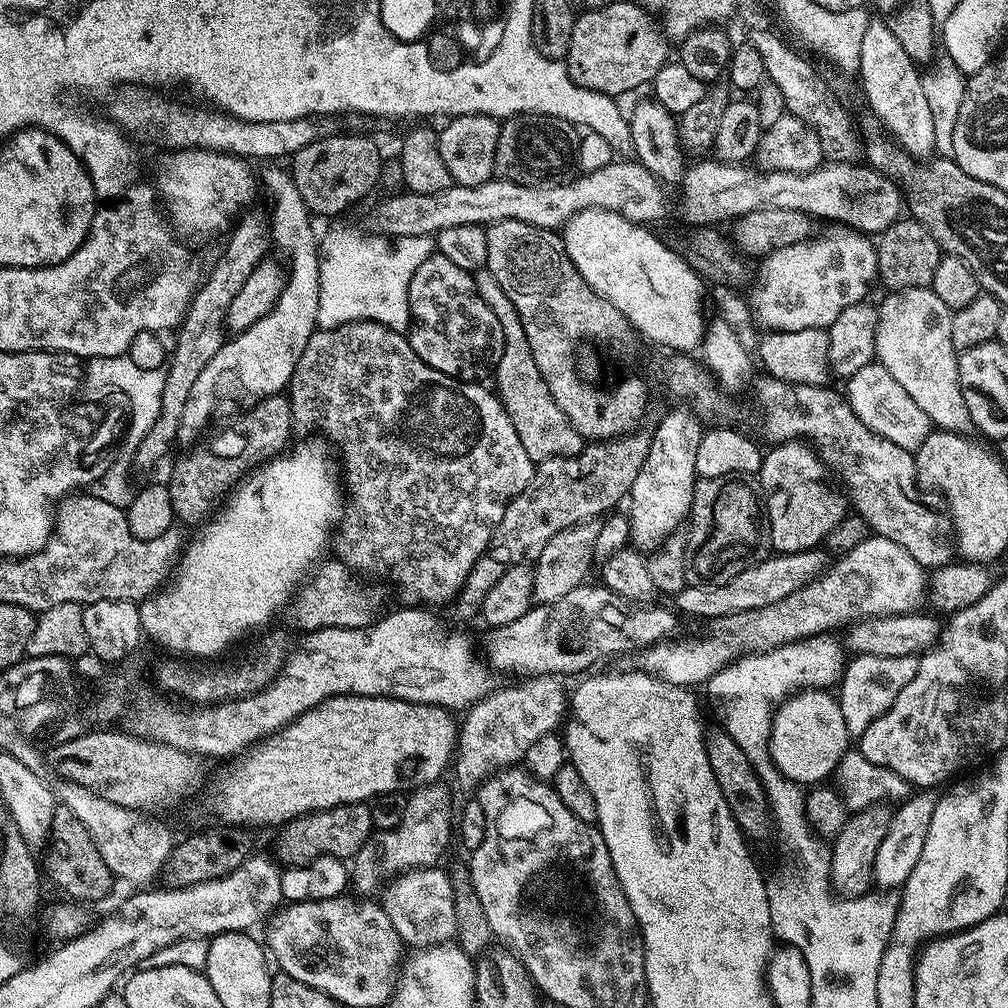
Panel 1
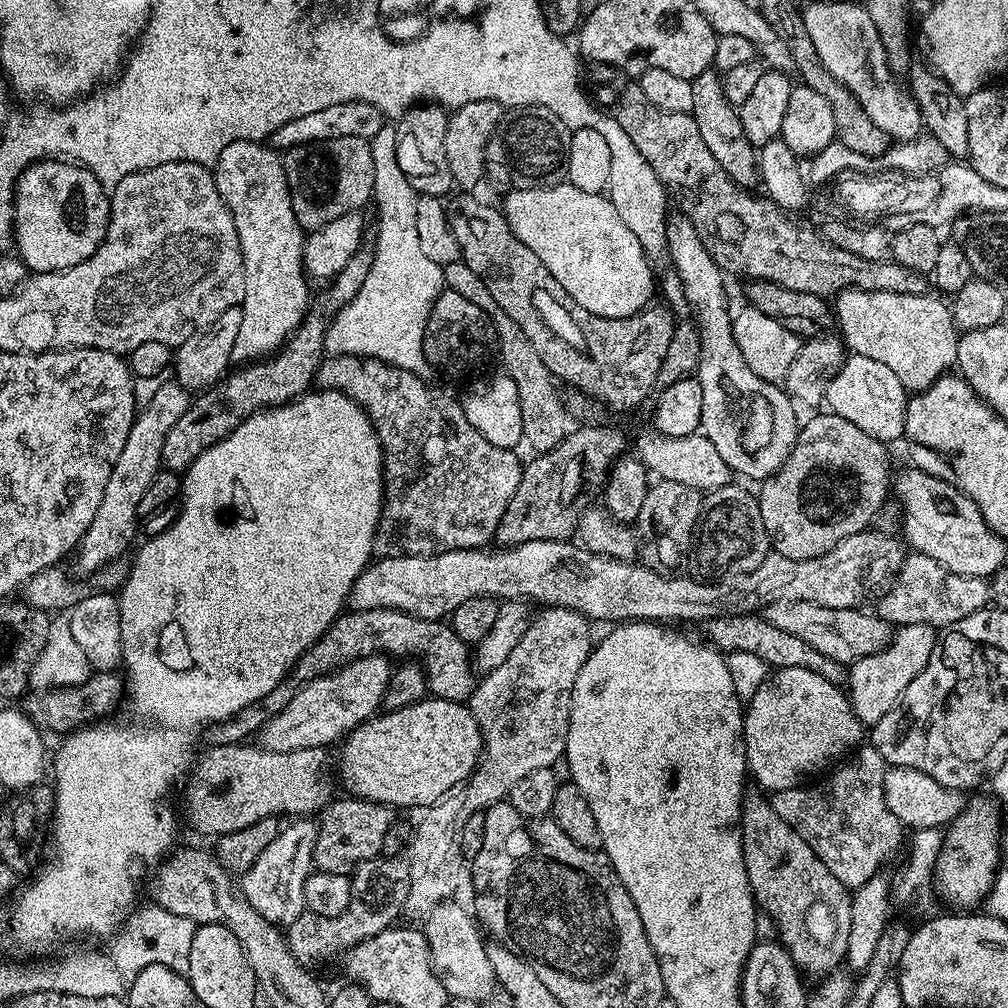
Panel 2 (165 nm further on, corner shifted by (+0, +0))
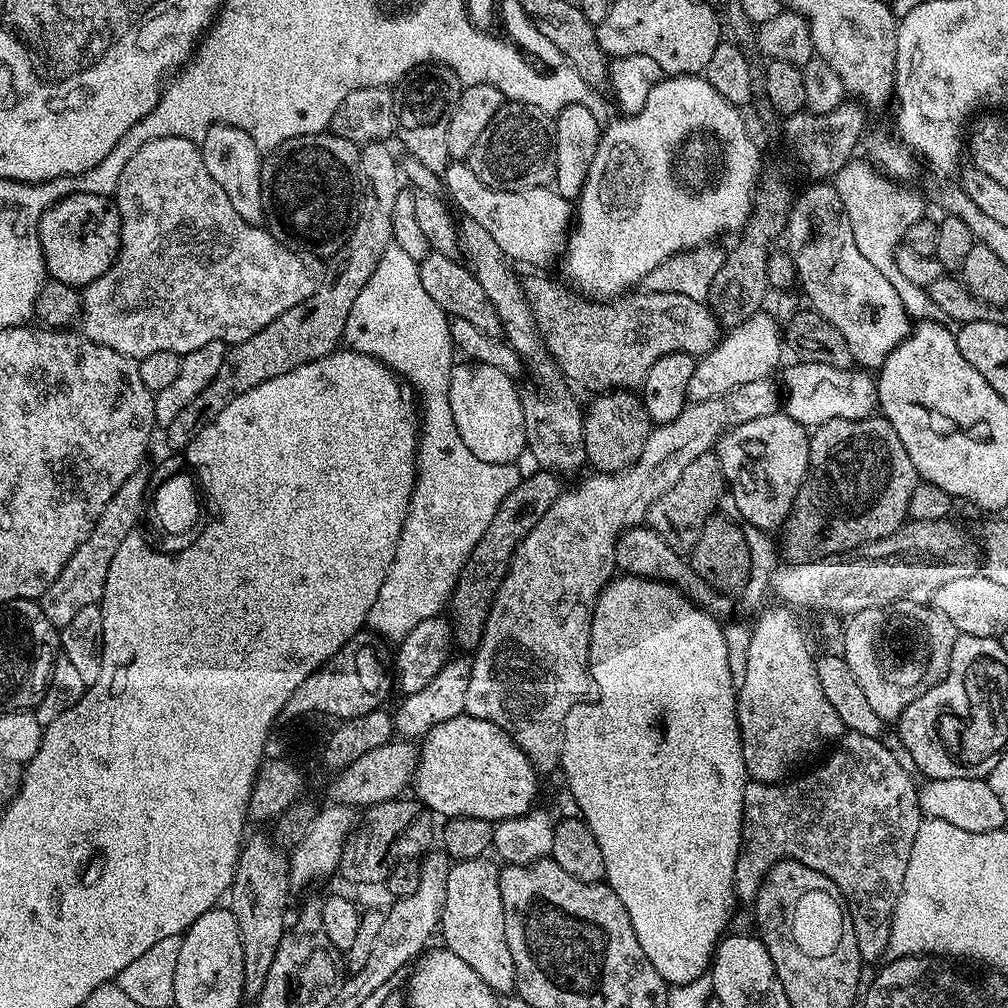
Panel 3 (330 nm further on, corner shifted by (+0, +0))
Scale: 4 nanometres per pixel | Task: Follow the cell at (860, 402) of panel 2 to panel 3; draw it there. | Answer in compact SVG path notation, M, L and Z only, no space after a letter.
M796 362L793 365L784 372L782 408L798 423L819 426L831 420L867 420L877 411L876 382L867 371L835 368L829 364Z

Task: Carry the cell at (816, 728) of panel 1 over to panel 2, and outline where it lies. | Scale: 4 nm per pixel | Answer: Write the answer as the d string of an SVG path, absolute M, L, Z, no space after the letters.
M775 669L744 708L744 753L748 772L751 779L753 776L761 784L759 787L769 793L799 788L812 778L807 776L831 769L863 741L860 740L863 736L865 739L865 725L854 714L845 689L810 670Z

